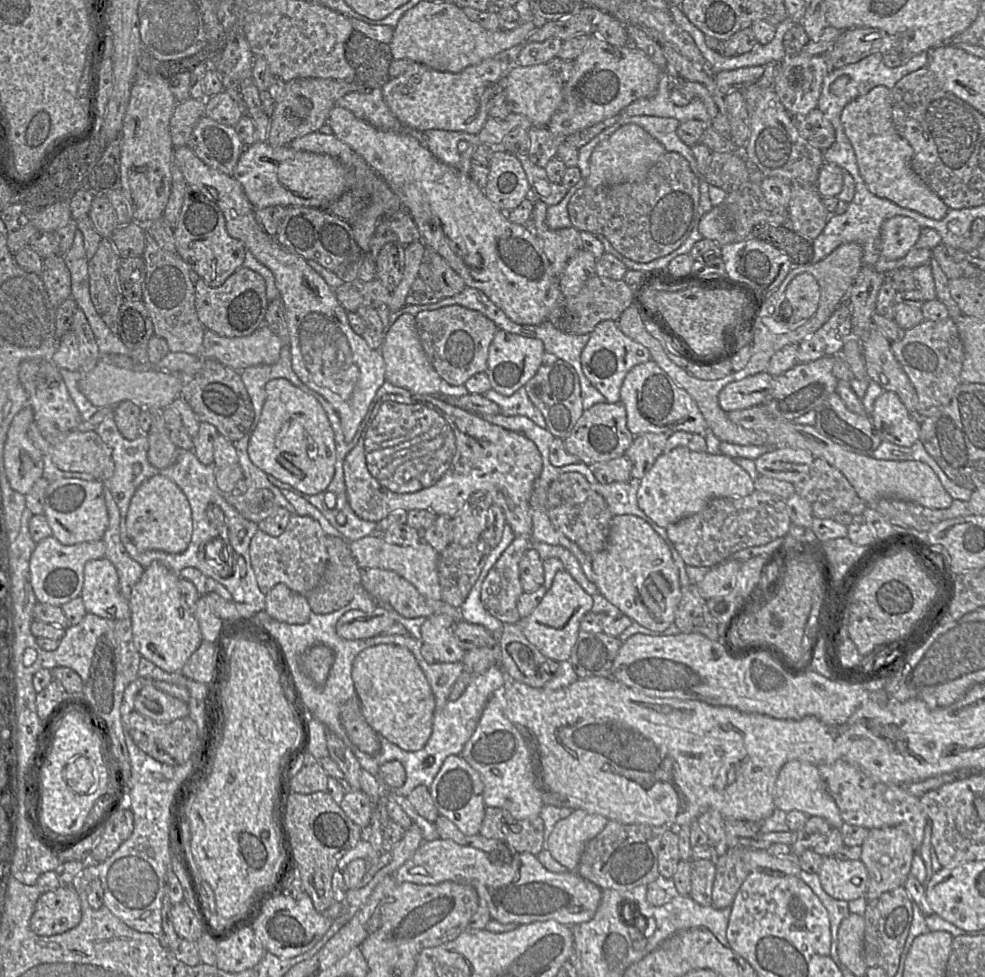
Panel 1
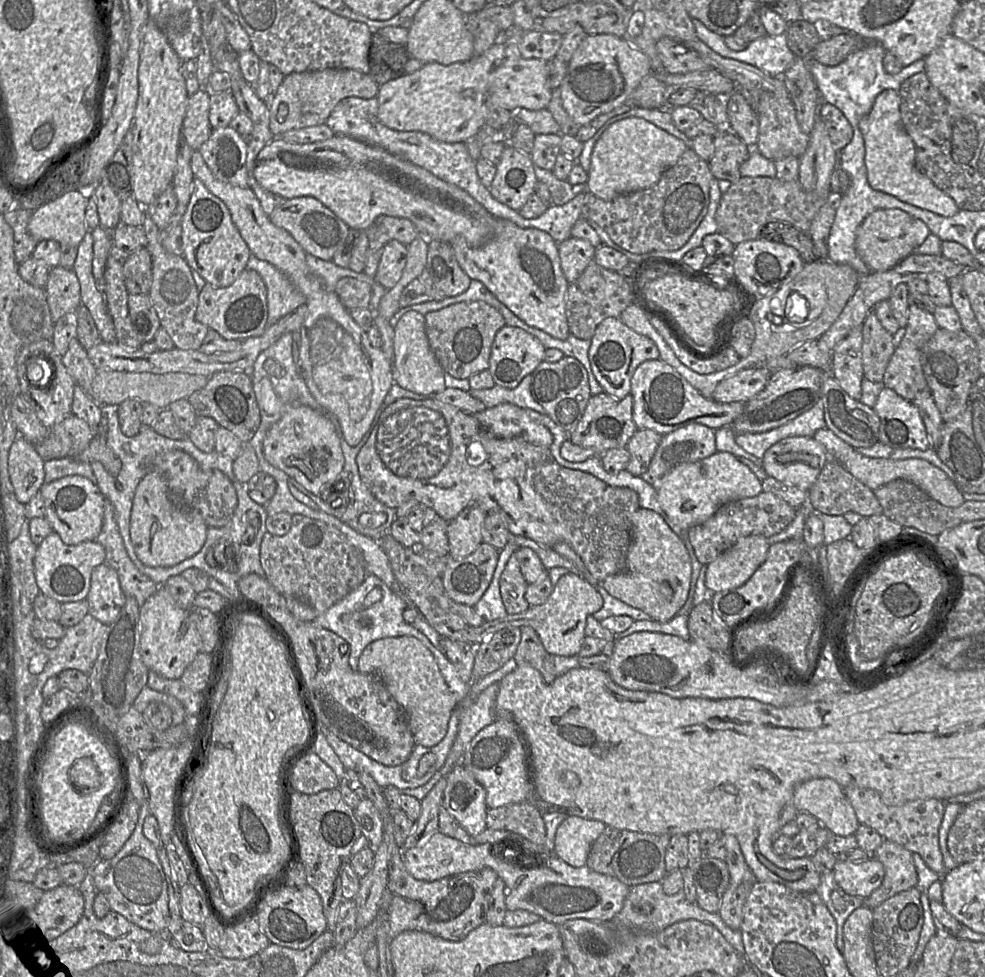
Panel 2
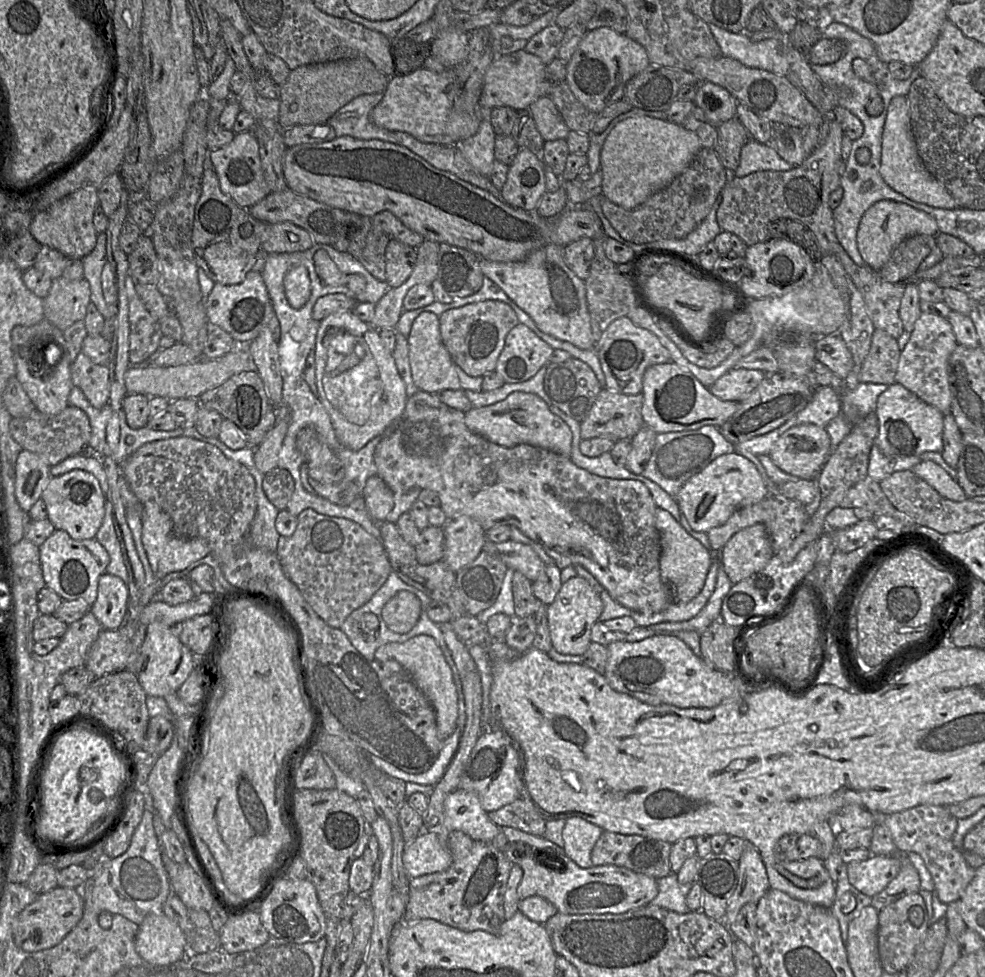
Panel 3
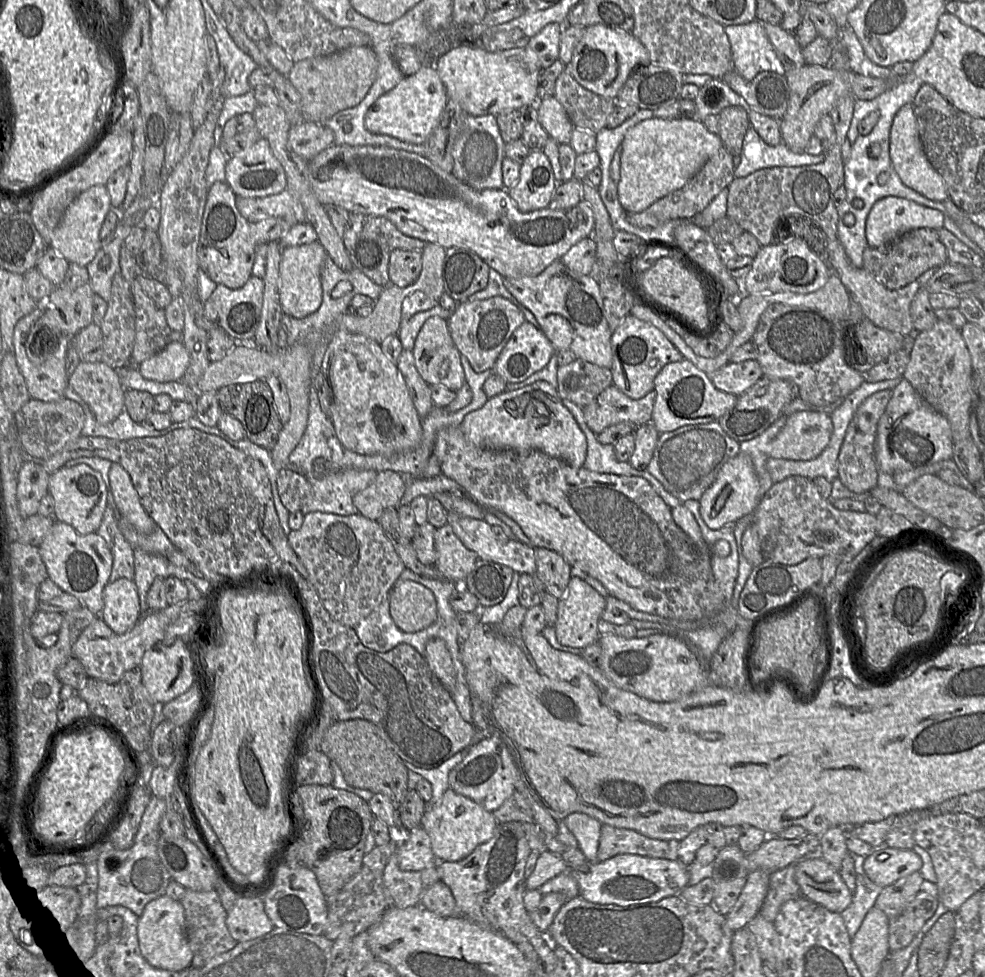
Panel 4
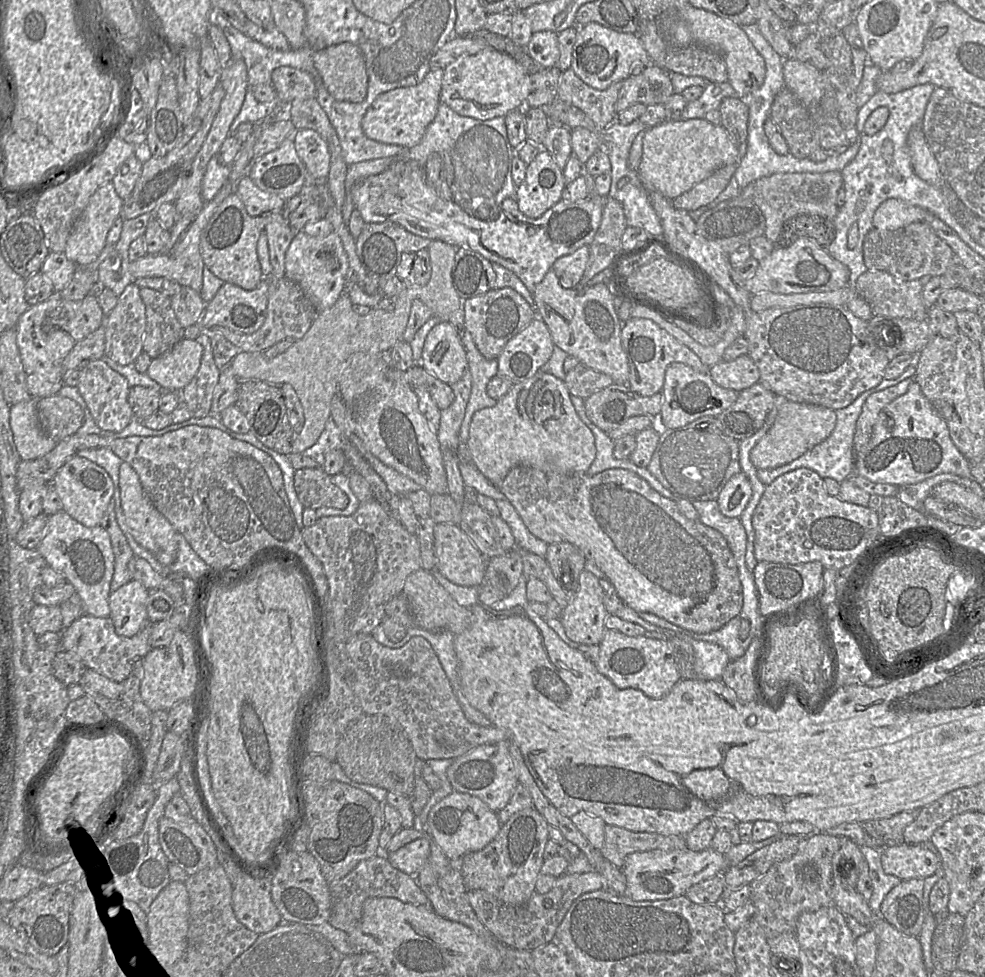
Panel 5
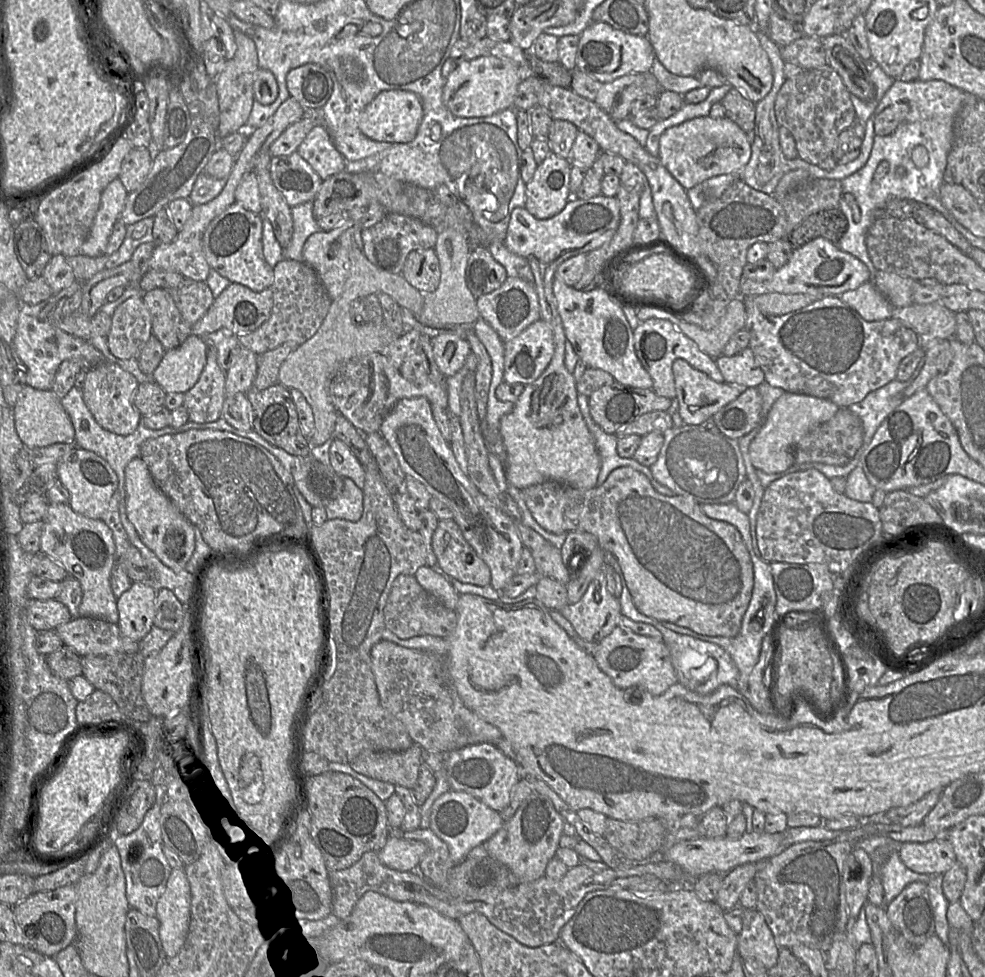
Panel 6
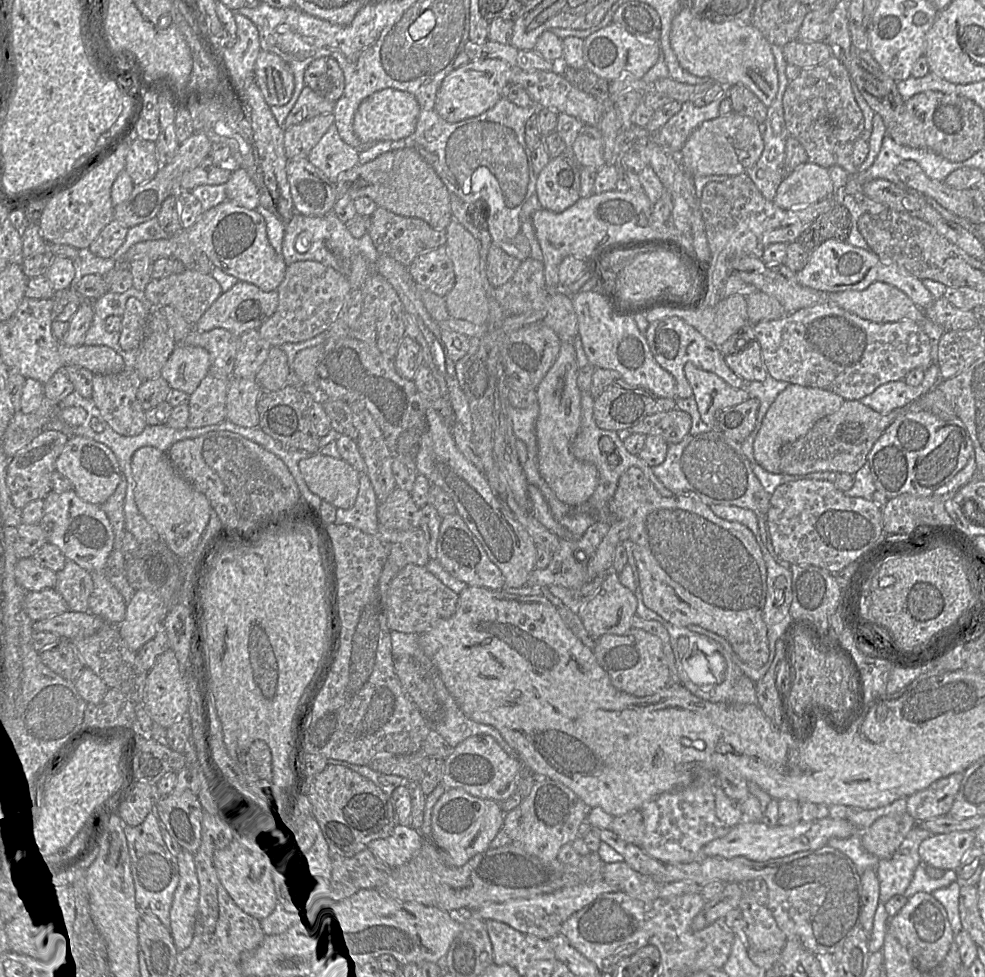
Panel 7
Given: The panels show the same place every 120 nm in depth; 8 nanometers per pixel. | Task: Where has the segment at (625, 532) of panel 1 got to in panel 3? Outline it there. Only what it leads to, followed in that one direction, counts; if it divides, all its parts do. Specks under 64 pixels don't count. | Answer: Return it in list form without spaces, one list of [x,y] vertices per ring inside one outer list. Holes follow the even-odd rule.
[[[657,507],[655,525],[660,535],[660,575],[671,586],[674,602],[687,603],[703,588],[713,562],[713,552],[691,536],[668,511]]]

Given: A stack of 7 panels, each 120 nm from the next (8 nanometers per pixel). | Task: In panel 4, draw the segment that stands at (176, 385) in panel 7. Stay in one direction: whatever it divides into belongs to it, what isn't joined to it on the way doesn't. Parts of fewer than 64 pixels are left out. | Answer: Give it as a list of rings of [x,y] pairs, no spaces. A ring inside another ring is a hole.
[[[170,342],[163,350],[139,365],[139,372],[148,380],[157,382],[181,381],[190,356],[183,342]]]

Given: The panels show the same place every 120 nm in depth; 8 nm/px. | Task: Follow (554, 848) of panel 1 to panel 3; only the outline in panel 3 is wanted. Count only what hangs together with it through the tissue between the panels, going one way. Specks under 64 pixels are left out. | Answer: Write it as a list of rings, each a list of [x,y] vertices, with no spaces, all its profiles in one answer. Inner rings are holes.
[[[581,817],[567,818],[562,831],[565,855],[579,867],[591,868],[591,853],[603,831],[600,826]]]

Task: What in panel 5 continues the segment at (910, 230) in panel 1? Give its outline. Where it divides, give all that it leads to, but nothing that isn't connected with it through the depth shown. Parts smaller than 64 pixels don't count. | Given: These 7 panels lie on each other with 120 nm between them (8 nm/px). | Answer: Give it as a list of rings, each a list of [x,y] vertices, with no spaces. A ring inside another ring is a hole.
[[[890,198],[879,205],[873,215],[873,228],[895,230],[916,222],[929,222],[935,215],[918,206]]]

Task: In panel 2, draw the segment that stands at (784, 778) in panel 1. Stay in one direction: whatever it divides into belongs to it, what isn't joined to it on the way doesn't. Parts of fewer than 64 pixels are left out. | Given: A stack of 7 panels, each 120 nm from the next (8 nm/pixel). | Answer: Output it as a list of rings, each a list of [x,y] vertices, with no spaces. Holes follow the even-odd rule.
[[[815,778],[794,788],[793,803],[800,812],[808,812],[839,836],[854,835],[860,823],[843,788],[831,778]]]

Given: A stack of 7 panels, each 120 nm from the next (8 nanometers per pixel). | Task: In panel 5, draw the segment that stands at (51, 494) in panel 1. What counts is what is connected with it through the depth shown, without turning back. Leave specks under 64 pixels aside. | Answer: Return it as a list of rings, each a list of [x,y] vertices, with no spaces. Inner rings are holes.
[[[75,455],[56,472],[51,485],[59,496],[62,510],[71,518],[86,527],[100,526],[114,491],[112,479],[103,468]]]

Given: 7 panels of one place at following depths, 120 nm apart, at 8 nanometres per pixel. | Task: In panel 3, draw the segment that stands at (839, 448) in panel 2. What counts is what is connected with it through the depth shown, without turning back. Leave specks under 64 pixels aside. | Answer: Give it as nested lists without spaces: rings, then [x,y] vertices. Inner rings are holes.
[[[923,460],[910,470],[947,499],[960,502],[967,497],[959,483],[933,461]]]

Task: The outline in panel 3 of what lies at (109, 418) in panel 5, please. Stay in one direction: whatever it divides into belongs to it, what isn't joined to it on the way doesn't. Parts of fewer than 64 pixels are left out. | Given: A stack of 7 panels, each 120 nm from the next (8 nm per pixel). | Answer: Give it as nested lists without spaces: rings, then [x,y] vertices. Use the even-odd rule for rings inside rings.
[[[80,352],[70,365],[71,379],[95,408],[103,408],[109,402],[111,370],[108,364],[96,364]]]

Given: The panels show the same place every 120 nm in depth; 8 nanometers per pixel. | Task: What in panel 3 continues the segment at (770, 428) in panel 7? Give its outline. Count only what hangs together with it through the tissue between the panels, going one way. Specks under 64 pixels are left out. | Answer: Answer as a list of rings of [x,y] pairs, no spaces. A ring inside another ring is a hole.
[[[800,424],[785,431],[774,443],[769,457],[788,474],[816,479],[831,454],[831,439],[825,427]]]

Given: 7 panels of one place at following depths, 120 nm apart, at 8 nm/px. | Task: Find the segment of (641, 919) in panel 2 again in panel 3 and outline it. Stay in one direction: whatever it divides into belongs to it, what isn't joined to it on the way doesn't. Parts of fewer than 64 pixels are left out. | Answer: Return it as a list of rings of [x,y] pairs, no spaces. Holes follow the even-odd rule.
[[[670,872],[668,876],[656,879],[656,881],[658,894],[648,905],[657,906],[679,914],[690,912],[686,904],[686,897],[693,883],[680,884],[674,872]]]

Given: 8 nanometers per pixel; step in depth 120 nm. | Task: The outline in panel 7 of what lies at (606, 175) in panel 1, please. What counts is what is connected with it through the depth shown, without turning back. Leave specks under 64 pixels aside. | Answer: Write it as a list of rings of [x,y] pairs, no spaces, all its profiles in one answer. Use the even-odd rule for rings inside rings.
[[[733,112],[701,123],[688,137],[679,152],[684,171],[692,176],[746,173],[760,158],[764,149],[761,126],[752,118]]]

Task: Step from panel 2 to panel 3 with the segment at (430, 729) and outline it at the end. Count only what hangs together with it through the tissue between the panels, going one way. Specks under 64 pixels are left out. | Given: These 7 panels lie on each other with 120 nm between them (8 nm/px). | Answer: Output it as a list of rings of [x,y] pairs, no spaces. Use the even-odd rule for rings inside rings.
[[[419,635],[403,643],[389,643],[380,646],[375,651],[374,659],[378,661],[395,660],[406,670],[434,709],[438,737],[443,741],[447,740],[456,729],[458,694],[452,670],[436,641],[430,636]]]

